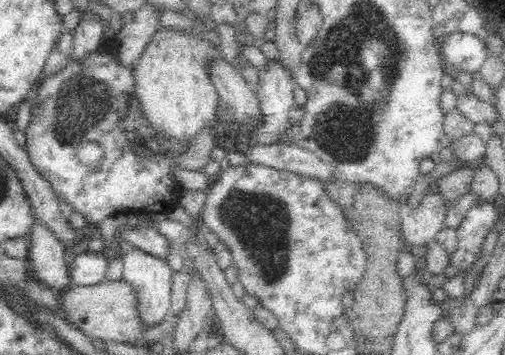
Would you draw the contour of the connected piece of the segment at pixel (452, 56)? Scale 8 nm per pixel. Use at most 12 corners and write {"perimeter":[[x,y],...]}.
{"perimeter":[[472,33],[451,34],[444,43],[452,89],[459,73],[479,74],[489,47]]}

